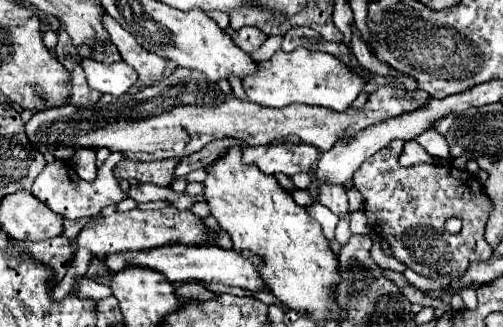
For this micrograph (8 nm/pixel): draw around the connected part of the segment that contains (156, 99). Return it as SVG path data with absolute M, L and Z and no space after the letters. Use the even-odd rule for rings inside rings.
M177 67L161 85L147 87L139 93L123 93L119 97L111 95L101 95L101 99L93 107L75 107L75 105L65 105L65 107L55 107L47 111L33 113L33 117L25 123L25 133L31 145L47 155L53 153L59 147L73 147L73 149L109 149L113 153L121 153L125 159L129 157L131 161L155 161L155 159L181 159L185 155L191 155L205 147L211 141L217 139L241 139L243 143L255 147L255 145L269 145L269 143L281 143L287 135L299 137L303 143L315 145L319 151L331 149L337 141L343 137L353 137L365 127L377 125L381 121L387 121L391 117L401 117L405 113L413 113L415 109L423 107L427 103L427 93L415 91L415 97L409 97L407 89L393 89L393 87L379 87L369 95L369 101L361 109L347 109L343 113L335 113L333 109L323 109L323 107L313 107L313 105L287 105L283 109L271 109L271 107L261 107L257 103L243 103L239 101L233 93L223 95L219 87L209 87L211 81L199 71L191 69L181 69Z

